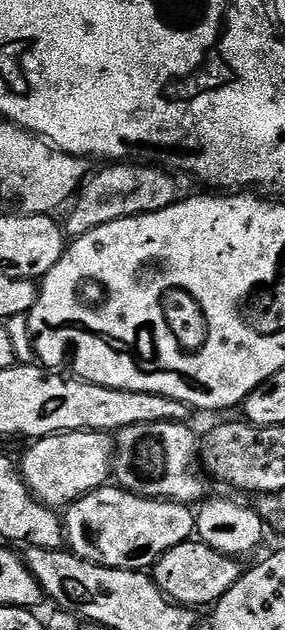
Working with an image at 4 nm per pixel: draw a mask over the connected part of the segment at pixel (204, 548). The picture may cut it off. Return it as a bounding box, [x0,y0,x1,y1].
[151,538,243,610]

